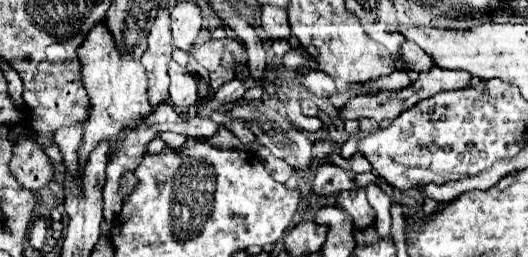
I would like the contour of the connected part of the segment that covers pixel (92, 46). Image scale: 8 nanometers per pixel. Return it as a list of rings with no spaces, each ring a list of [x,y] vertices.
[[[104,21],[96,23],[82,41],[78,49],[78,61],[82,71],[82,83],[92,103],[90,117],[84,125],[84,141],[82,147],[78,149],[78,163],[82,165],[88,159],[88,153],[102,139],[106,139],[110,147],[116,145],[118,133],[122,129],[136,125],[136,121],[140,121],[140,117],[148,113],[150,101],[148,101],[148,77],[140,59],[136,59],[132,53],[122,53],[118,49],[114,35],[110,33]]]

